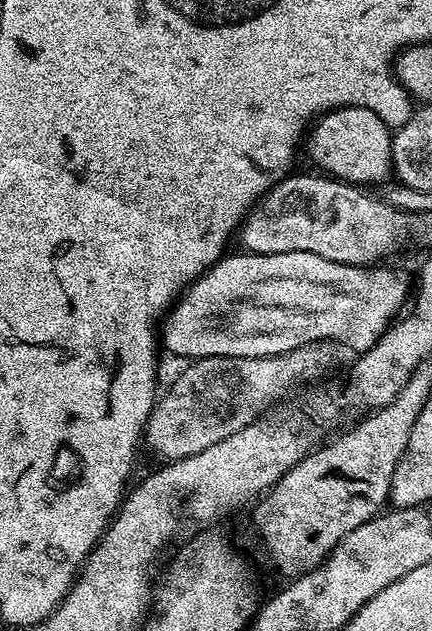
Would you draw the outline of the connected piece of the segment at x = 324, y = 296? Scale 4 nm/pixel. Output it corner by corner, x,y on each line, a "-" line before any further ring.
247,251
231,252
223,256
204,275
200,275
192,282
182,296
170,306
168,312
160,322
160,345
163,350
175,353
178,357
185,359
197,359
199,357
271,357
287,353
293,349
299,349
305,345
315,343
337,343
339,346
347,345
355,349
355,354
361,355
371,349
382,338
382,334
390,328
392,322
403,312
402,304
407,304
406,281
398,273
390,269
376,269
380,267
363,267
361,265
343,265
340,262
333,262
331,259
321,258
309,251
288,251
286,254
256,254

